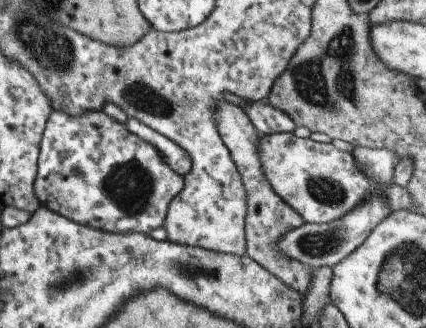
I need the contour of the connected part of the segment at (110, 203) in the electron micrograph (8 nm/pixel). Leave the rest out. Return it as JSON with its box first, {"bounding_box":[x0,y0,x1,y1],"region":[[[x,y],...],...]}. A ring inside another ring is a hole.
{"bounding_box":[34,109,184,235],"region":[[[93,109],[79,116],[71,116],[65,111],[53,111],[50,114],[40,142],[40,153],[38,156],[37,174],[34,180],[34,191],[40,204],[46,206],[47,209],[52,210],[54,213],[60,214],[76,223],[82,225],[87,224],[87,226],[99,228],[99,230],[119,232],[119,234],[131,232],[149,235],[156,228],[164,226],[169,203],[181,192],[181,190],[183,190],[183,187],[184,176],[177,174],[176,170],[173,170],[173,168],[166,164],[165,159],[161,156],[161,153],[155,146],[150,145],[150,142],[144,141],[142,138],[131,133],[126,123],[111,118],[101,109]]]}

